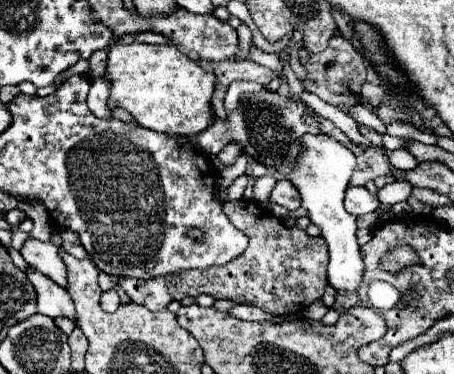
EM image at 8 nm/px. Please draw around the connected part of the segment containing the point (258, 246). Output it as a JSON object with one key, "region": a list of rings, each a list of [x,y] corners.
{"region":[[[239,198],[235,202],[225,202],[223,208],[233,226],[249,236],[247,250],[233,262],[205,270],[183,270],[151,280],[121,276],[111,278],[127,292],[127,296],[135,304],[143,304],[153,312],[167,308],[171,300],[183,300],[185,296],[199,296],[205,292],[215,298],[255,304],[271,314],[299,314],[305,310],[305,306],[323,296],[323,290],[327,286],[329,256],[325,240],[321,236],[313,238],[301,228],[287,226],[259,202],[247,202]]]}

